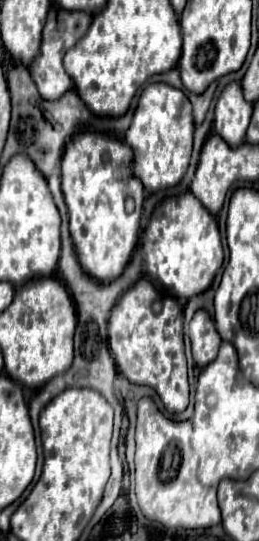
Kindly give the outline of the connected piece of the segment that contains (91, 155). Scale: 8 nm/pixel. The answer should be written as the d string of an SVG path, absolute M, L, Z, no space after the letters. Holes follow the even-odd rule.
M96 132L74 134L62 154L60 182L70 216L70 234L74 246L78 244L76 254L84 272L98 280L118 278L138 242L144 186L142 182L138 182L138 178L134 178L130 162L134 162L130 146ZM126 196L132 196L136 200L136 210L132 214L124 210Z

